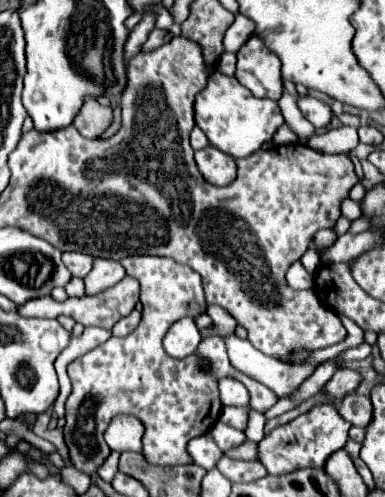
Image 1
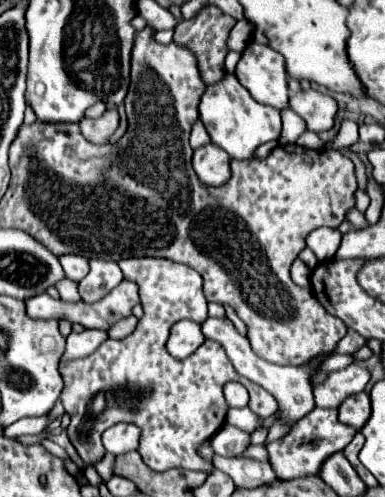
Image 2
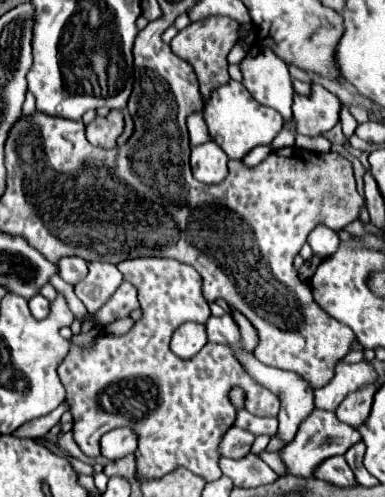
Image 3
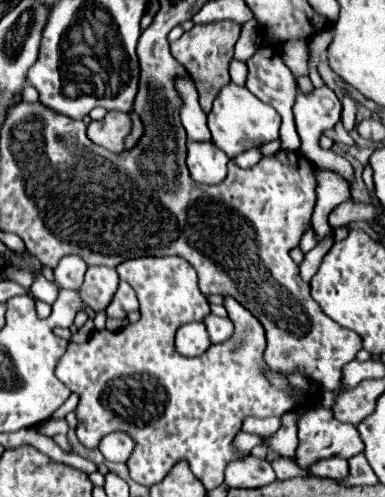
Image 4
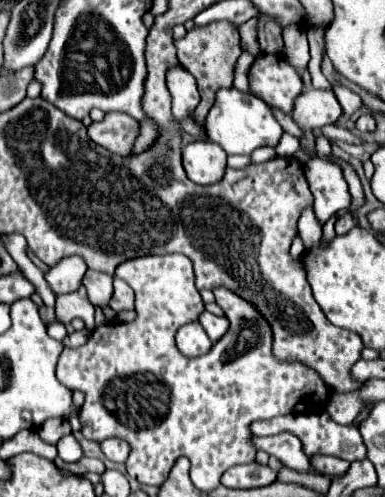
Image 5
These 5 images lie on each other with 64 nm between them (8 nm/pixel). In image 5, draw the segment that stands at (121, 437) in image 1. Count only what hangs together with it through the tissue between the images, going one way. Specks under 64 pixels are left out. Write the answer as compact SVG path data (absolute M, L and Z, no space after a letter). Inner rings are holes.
M108 438L108 440L100 442L100 446L102 446L102 452L106 454L106 458L112 462L126 462L128 452L130 452L130 446L120 438Z

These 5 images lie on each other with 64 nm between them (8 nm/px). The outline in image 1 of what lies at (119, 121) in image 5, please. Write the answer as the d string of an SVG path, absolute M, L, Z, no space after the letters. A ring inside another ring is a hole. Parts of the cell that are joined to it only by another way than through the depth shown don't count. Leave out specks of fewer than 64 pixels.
M88 98L82 106L80 114L74 120L74 126L78 132L82 132L84 138L100 138L102 132L112 124L112 108L100 106L94 98Z

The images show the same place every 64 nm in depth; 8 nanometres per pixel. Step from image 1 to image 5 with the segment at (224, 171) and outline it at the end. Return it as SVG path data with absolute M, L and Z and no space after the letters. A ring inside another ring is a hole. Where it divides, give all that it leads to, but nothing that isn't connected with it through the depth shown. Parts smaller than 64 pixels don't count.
M192 142L182 148L182 166L196 184L216 184L226 170L226 152L214 142Z

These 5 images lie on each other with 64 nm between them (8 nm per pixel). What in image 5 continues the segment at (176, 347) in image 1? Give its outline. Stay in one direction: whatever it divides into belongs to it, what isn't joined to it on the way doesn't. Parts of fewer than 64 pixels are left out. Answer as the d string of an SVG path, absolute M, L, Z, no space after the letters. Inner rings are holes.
M190 322L176 332L176 346L184 356L202 356L210 350L212 342L198 322Z

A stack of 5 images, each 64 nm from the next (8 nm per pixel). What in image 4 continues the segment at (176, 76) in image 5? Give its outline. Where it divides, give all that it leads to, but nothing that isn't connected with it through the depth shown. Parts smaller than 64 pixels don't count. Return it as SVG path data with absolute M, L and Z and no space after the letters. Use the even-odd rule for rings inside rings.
M178 78L176 80L176 90L178 96L182 98L182 106L180 106L180 122L186 128L188 140L192 142L204 142L210 140L210 132L206 126L206 114L202 112L200 104L198 104L198 92L194 86L194 80L188 78Z

